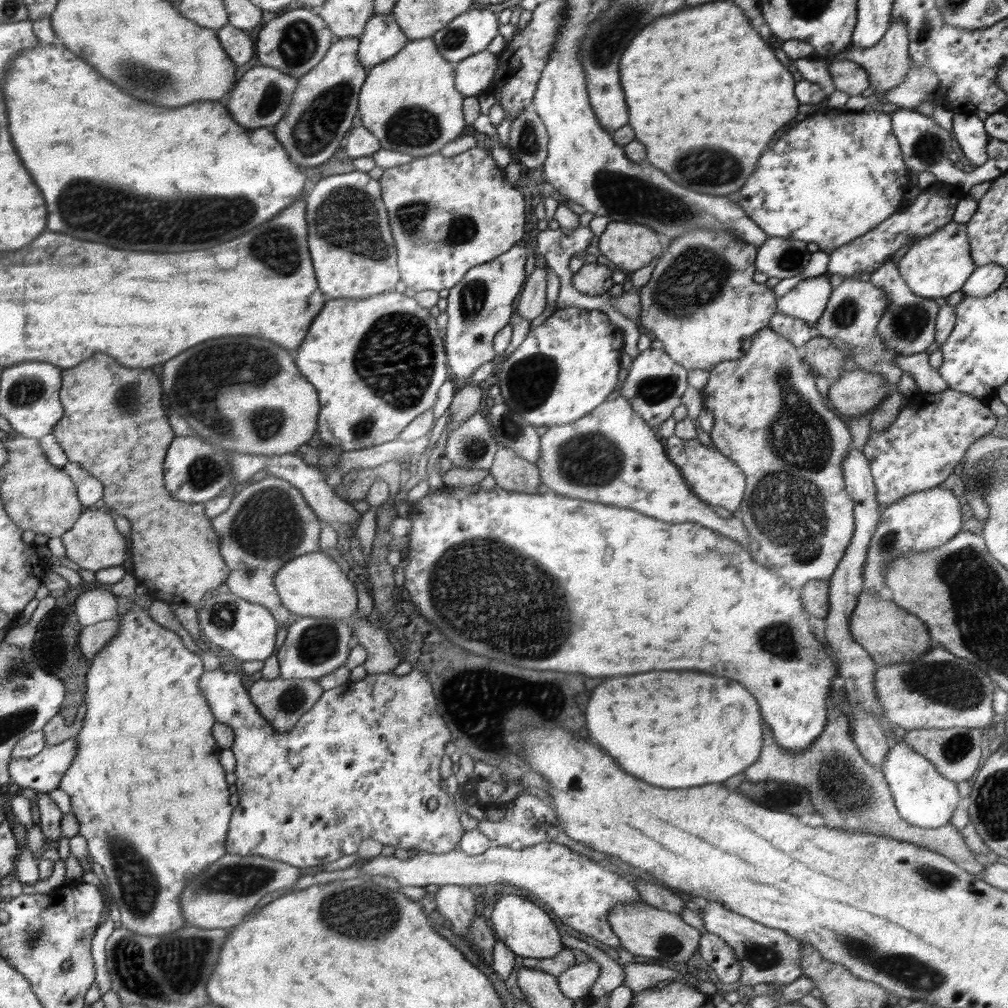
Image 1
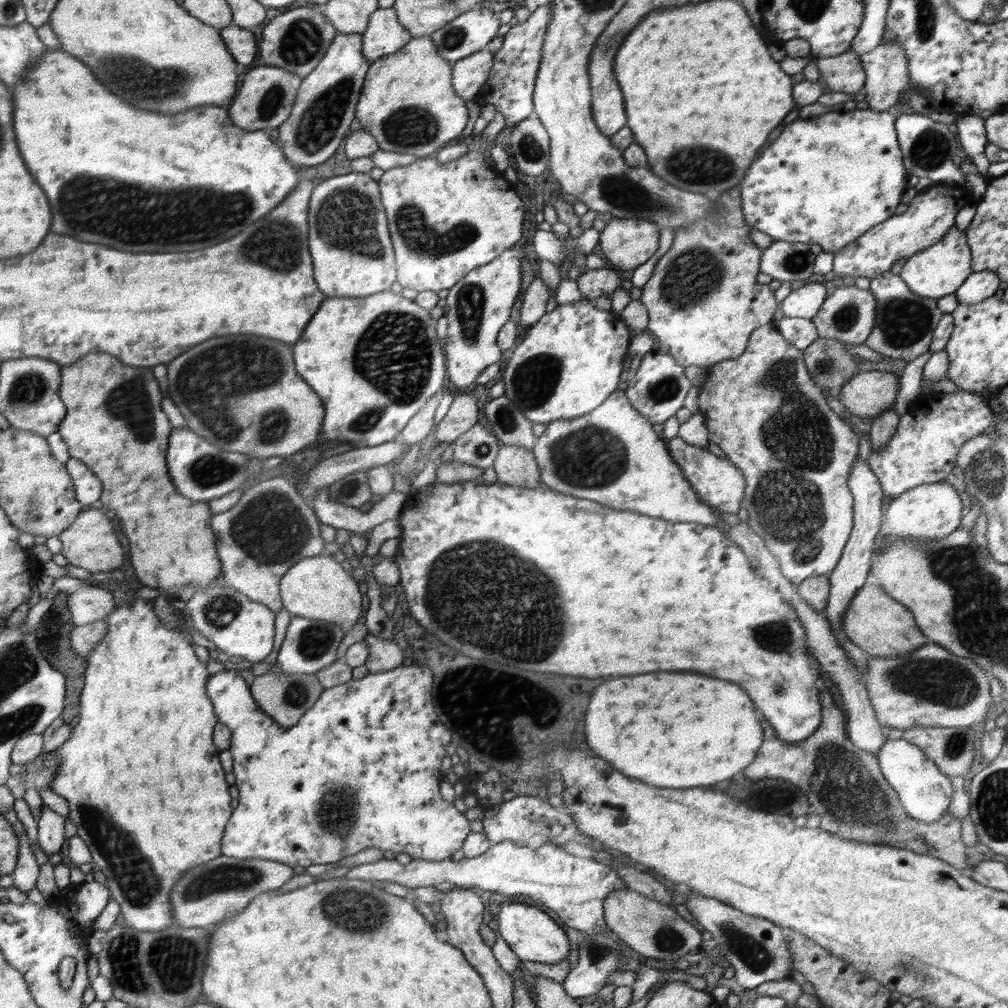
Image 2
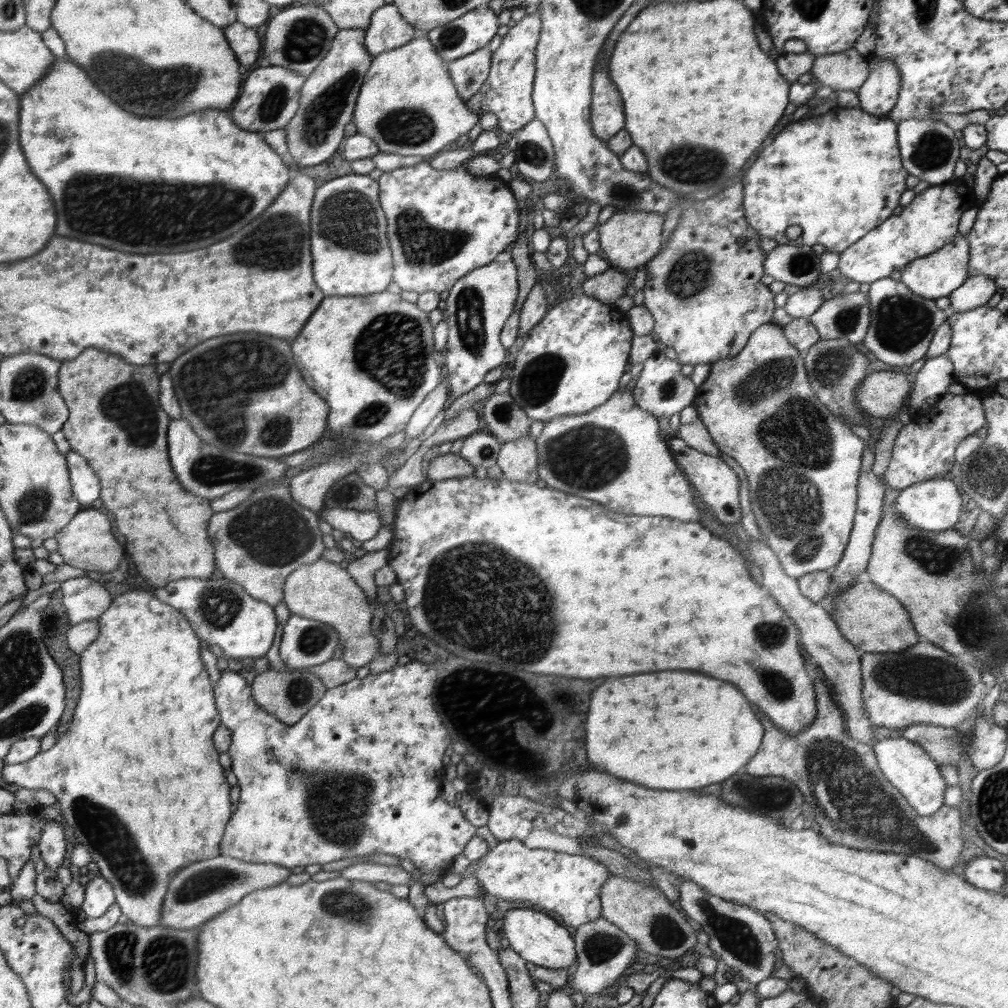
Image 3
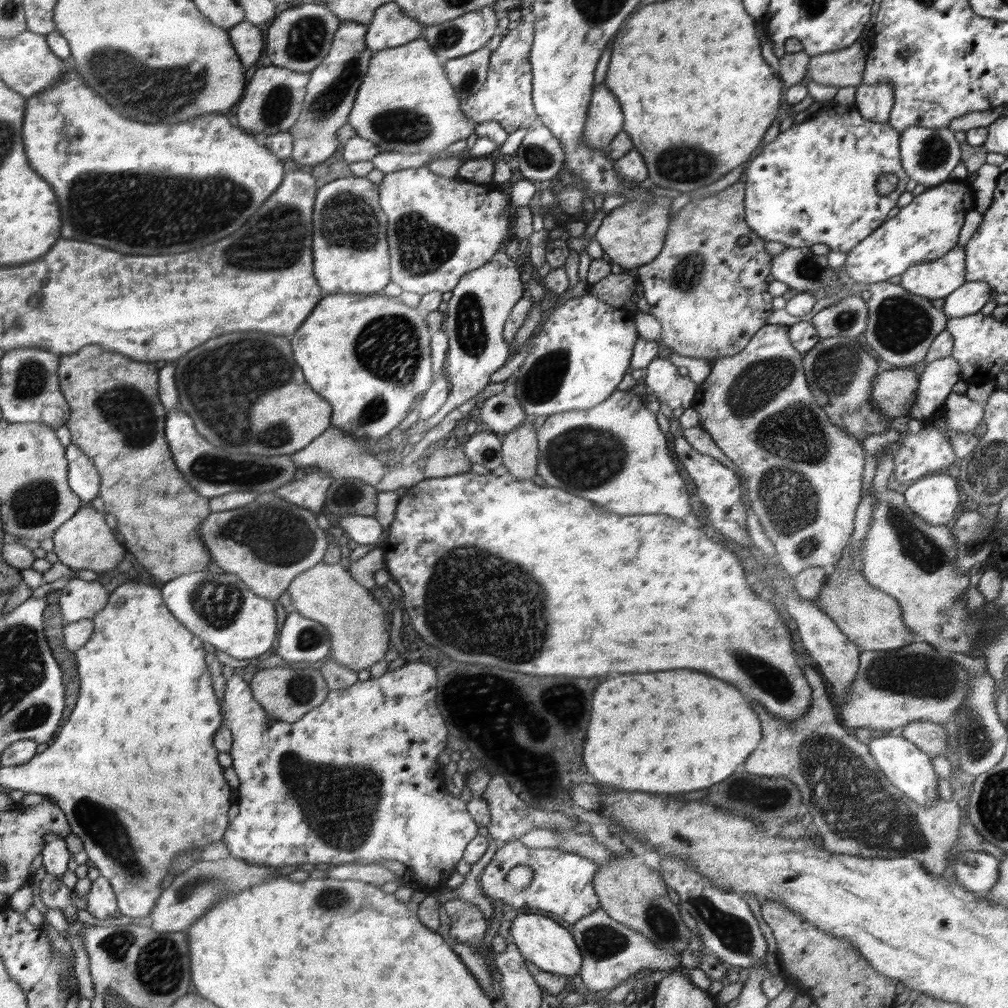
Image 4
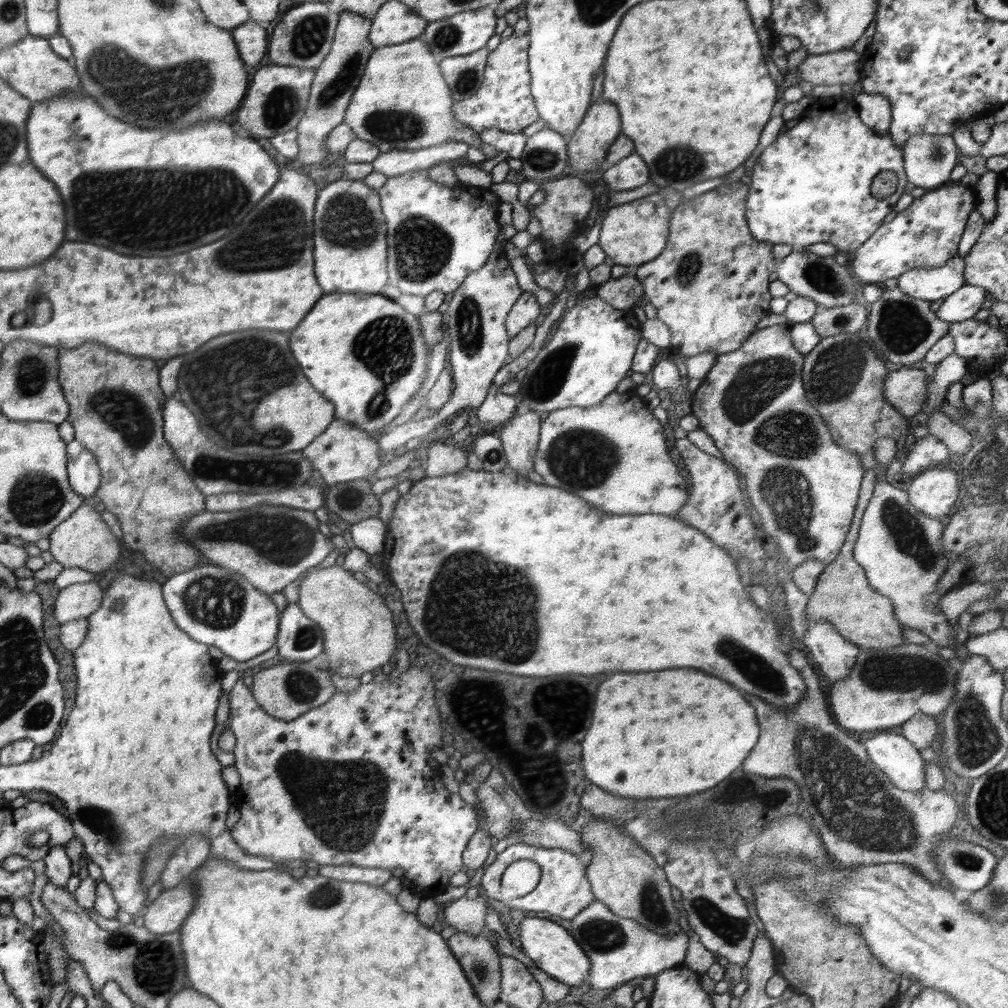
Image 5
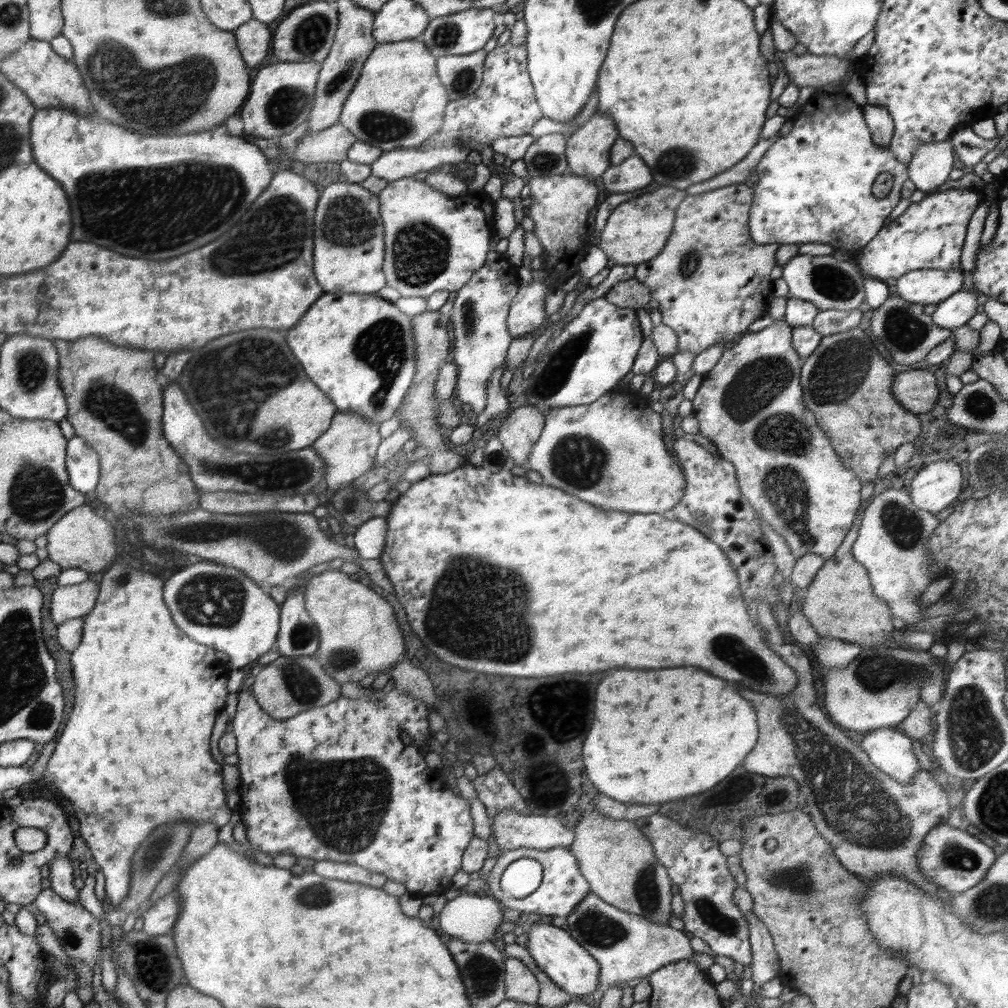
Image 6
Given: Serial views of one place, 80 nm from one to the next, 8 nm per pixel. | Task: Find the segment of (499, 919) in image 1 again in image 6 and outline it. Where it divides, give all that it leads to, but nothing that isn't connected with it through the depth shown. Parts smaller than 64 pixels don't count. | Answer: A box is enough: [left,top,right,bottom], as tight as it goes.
[528,921,600,999]

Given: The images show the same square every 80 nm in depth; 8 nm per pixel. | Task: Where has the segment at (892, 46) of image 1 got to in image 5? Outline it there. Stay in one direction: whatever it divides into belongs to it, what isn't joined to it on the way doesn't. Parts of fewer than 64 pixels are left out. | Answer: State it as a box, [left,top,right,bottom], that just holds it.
[854,92,891,134]

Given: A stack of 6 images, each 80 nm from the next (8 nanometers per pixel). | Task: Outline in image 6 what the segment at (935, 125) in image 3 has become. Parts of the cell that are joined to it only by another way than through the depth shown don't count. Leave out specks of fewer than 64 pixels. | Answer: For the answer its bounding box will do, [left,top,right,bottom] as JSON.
[908,139,958,193]

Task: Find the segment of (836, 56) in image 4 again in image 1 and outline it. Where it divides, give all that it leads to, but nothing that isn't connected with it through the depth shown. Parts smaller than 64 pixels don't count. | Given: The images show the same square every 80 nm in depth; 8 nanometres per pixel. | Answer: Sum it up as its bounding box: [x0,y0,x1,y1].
[827,59,870,96]

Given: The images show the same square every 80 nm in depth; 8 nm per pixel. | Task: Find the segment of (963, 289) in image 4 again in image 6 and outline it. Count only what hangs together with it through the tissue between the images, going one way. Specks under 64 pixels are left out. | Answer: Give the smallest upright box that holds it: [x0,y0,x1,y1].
[930,290,978,330]

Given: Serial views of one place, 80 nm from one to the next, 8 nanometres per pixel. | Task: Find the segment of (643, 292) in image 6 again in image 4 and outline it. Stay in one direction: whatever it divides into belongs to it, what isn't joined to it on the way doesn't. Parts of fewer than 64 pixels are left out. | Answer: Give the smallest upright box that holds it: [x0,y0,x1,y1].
[588,271,638,308]

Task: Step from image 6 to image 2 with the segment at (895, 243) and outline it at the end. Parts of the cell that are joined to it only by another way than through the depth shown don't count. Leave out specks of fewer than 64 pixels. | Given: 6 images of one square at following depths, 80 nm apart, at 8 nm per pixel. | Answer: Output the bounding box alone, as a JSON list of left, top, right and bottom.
[832,183,978,280]

